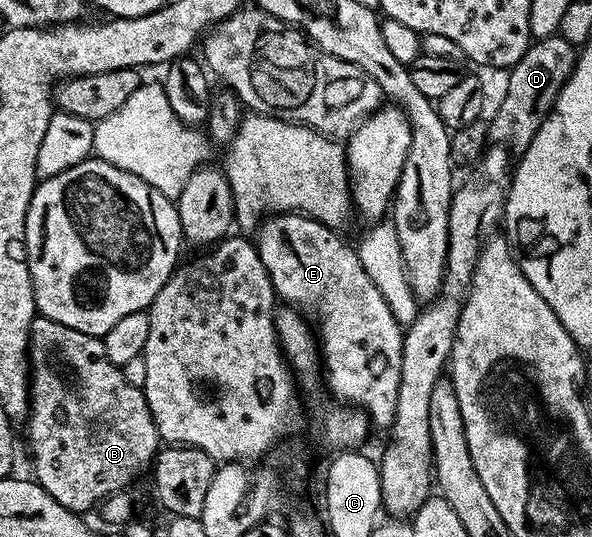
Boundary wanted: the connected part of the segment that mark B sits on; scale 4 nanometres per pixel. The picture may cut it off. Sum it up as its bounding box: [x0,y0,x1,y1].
[26,315,162,514]

